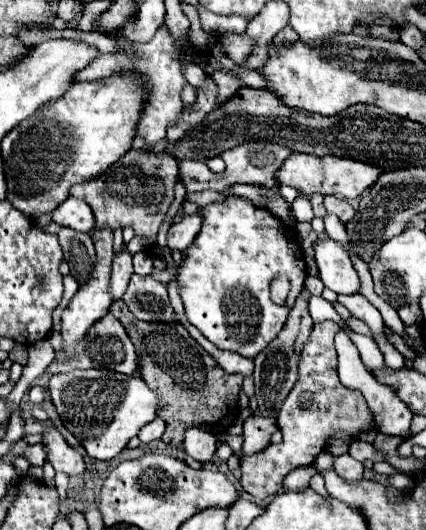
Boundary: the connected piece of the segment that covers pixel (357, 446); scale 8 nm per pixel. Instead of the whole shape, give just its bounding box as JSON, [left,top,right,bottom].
[348,439,384,461]

